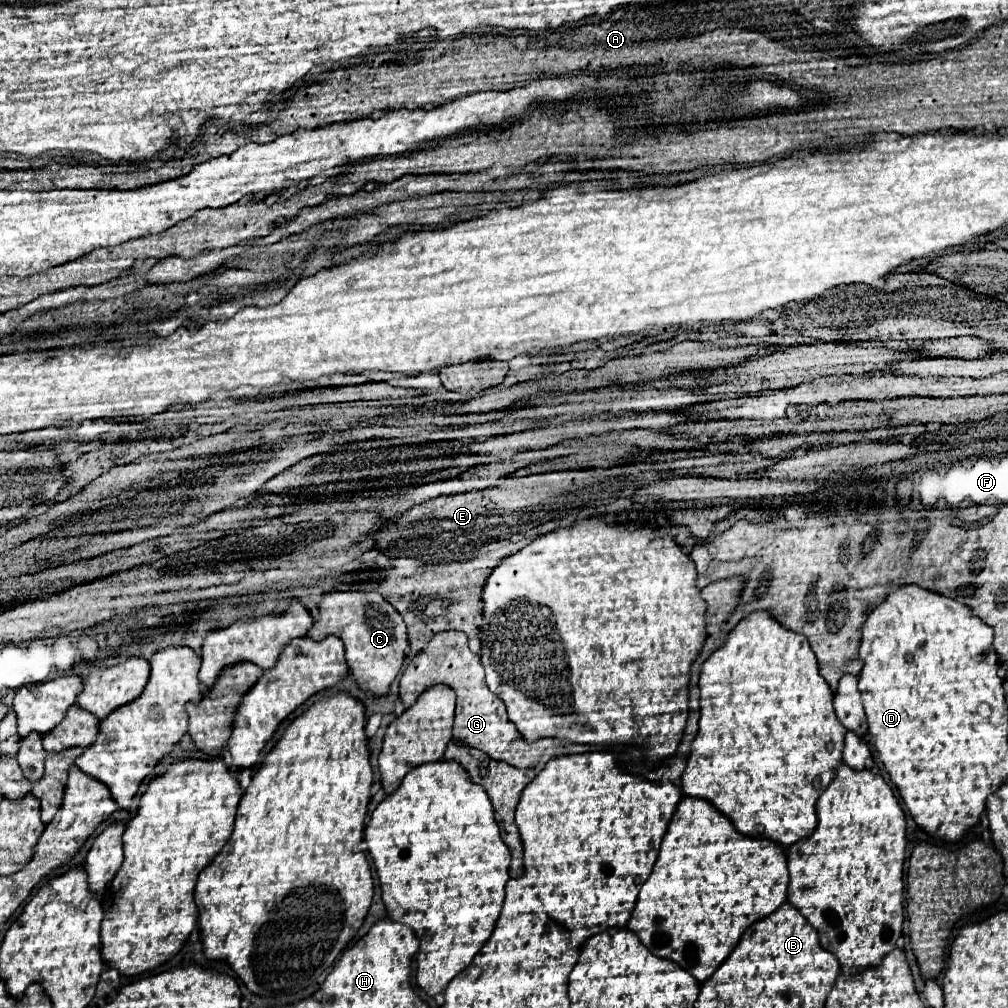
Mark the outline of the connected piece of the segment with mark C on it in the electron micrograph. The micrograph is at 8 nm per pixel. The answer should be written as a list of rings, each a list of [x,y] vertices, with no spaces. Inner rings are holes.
[[[331,592],[323,596],[323,602],[319,606],[319,620],[313,624],[309,638],[313,640],[323,640],[327,636],[337,636],[343,640],[345,644],[345,656],[347,656],[347,664],[353,672],[355,682],[359,682],[359,686],[371,694],[373,698],[385,698],[389,694],[389,688],[393,684],[393,680],[397,678],[403,660],[407,656],[407,646],[409,646],[409,638],[407,638],[407,628],[405,622],[401,618],[401,614],[387,602],[383,600],[381,594],[377,592]]]

